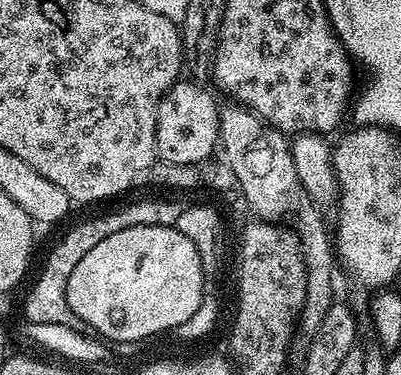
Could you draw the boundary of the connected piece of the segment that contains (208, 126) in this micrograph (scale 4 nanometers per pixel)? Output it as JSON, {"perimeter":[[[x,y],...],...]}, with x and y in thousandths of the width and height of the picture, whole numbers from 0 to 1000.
{"perimeter":[[[444,213],[409,248],[389,301],[389,416],[424,437],[494,437],[541,408],[549,373],[549,283],[489,213]]]}

